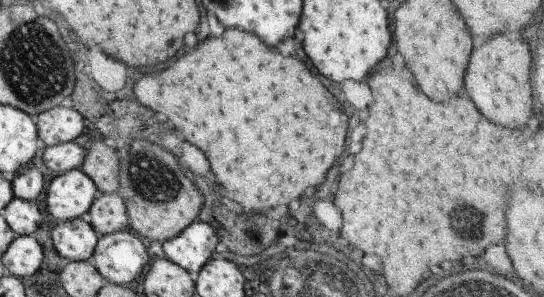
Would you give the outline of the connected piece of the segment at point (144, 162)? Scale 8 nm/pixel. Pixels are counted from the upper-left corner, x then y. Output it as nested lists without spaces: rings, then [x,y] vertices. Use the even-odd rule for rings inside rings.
[[[137,139],[130,144],[126,158],[120,159],[118,195],[127,209],[129,230],[146,243],[163,243],[175,238],[200,215],[204,196],[178,166],[178,160],[161,146]]]

